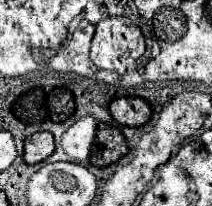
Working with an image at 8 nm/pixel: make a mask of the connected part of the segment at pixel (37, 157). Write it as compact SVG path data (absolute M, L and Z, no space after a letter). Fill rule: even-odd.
M36 132L24 140L24 162L36 164L54 152L54 136L50 132Z

